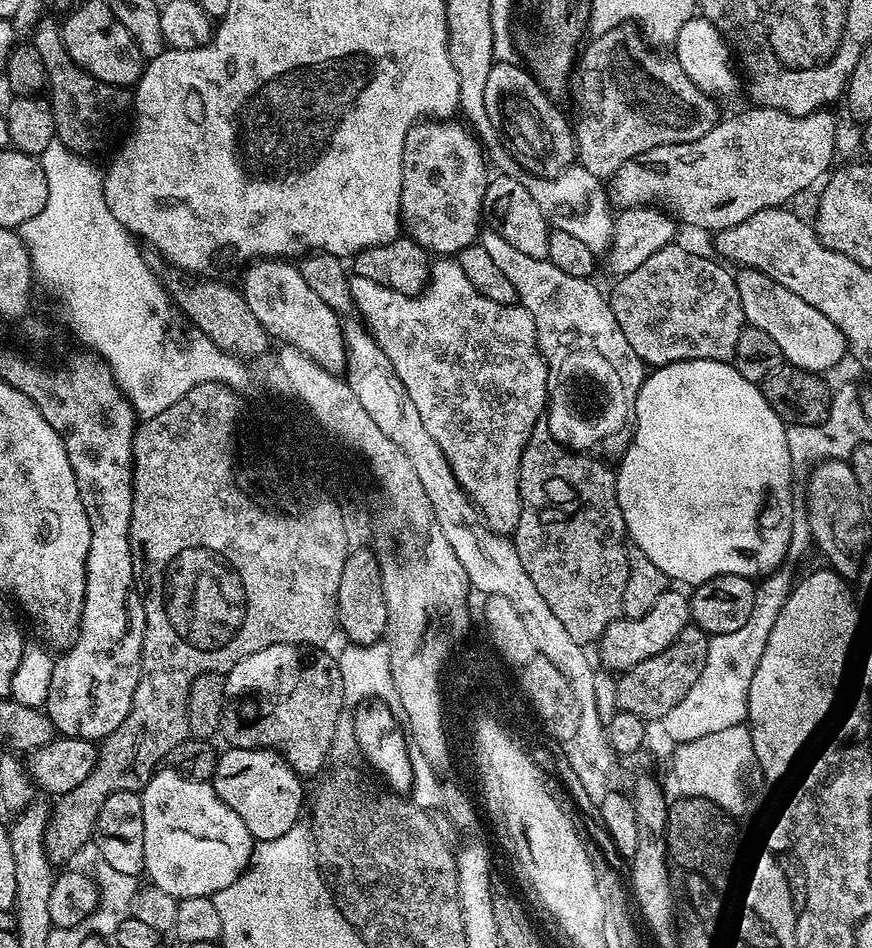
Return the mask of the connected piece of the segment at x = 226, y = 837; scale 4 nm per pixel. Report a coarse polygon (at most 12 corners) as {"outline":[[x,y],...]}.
{"outline":[[157,770],[139,793],[144,872],[184,899],[248,867],[246,822],[211,783]]}

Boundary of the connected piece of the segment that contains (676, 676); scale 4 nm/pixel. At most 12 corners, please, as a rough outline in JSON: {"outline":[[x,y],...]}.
{"outline":[[689,626],[666,650],[615,677],[615,707],[662,718],[707,648]]}

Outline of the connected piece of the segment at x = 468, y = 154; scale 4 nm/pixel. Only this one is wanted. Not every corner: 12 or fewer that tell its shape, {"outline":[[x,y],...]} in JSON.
{"outline":[[451,119],[413,124],[400,222],[429,253],[477,243],[490,172]]}

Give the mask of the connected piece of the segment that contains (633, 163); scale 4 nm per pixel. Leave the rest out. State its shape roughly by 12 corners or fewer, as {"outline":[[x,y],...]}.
{"outline":[[748,106],[606,184],[712,234],[833,167],[836,120]]}

